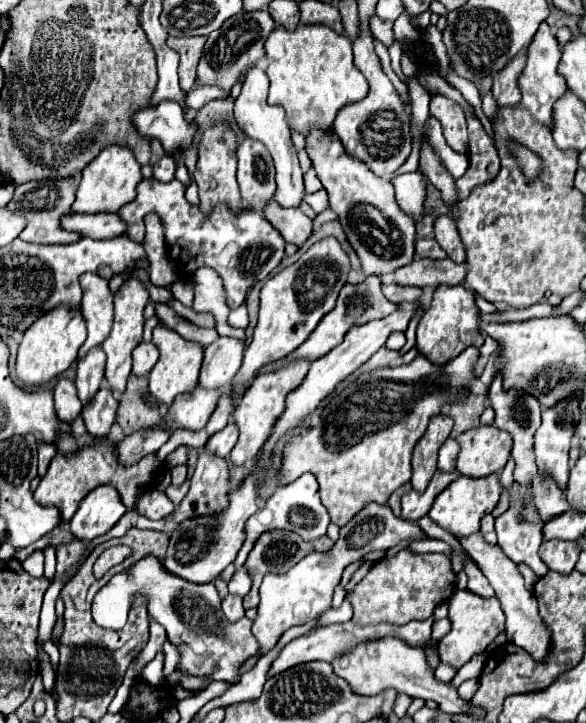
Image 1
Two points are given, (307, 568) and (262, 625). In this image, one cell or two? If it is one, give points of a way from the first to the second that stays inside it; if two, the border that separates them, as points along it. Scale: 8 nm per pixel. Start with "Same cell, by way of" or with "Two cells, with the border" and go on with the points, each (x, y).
Same cell, by way of (282, 597)

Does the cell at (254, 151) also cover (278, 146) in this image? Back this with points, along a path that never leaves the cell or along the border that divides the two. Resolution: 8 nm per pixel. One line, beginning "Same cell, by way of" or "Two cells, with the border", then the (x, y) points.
Two cells, with the border (245, 137), (262, 142), (271, 153), (276, 172), (276, 190), (272, 201)

